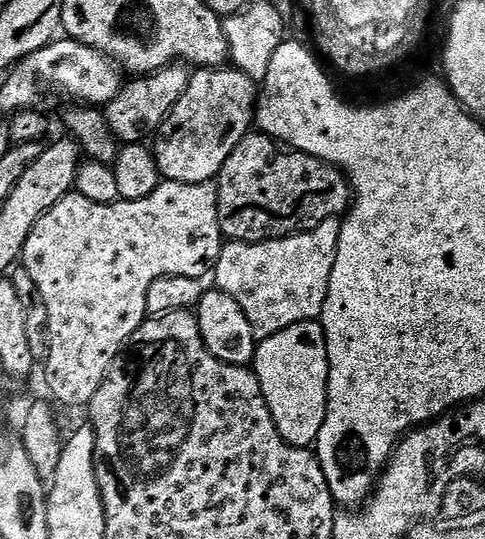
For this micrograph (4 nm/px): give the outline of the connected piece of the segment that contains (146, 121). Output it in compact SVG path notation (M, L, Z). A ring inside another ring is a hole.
M173 64L164 70L157 70L154 74L137 77L135 79L137 82L129 81L120 94L114 96L114 100L110 100L102 110L118 142L120 144L147 143L170 116L174 104L182 100L188 87L189 77L189 71L183 65Z

